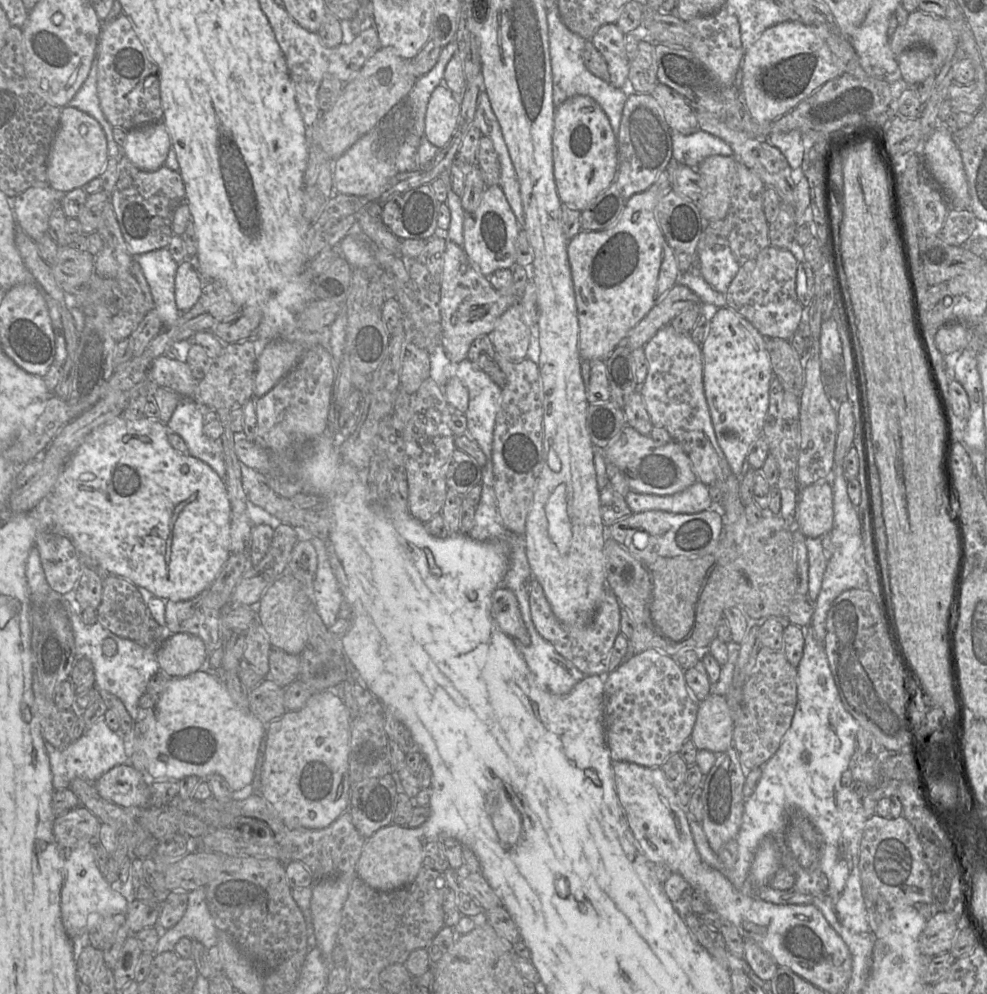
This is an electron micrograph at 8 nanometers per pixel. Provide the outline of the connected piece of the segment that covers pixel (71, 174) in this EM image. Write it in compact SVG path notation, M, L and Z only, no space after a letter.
M63 107L48 156L47 180L50 187L59 193L82 188L101 175L108 159L107 140L99 122L77 108Z

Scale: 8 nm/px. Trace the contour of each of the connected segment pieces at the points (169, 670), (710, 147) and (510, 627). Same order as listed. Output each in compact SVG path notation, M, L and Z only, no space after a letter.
M188 633L169 634L155 655L160 670L170 678L183 678L201 670L208 658L204 642Z
M699 128L689 135L671 130L671 139L672 159L691 168L697 168L709 156L733 155L729 144Z
M499 586L491 596L491 615L499 628L522 645L530 643L530 636L522 620L515 594Z

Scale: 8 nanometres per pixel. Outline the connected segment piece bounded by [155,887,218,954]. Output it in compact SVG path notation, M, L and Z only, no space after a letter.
M205 887L188 892L188 903L183 917L170 929L161 931L155 954L173 951L182 937L199 941L207 949L217 945L218 929L207 905Z

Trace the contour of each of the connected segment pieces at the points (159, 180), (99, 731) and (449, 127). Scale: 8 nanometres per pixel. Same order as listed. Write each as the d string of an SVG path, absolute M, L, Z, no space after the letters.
M124 155L118 159L117 178L110 195L123 238L133 255L166 248L172 237L172 218L176 208L185 201L185 186L179 172L165 165L155 171L136 167Z
M104 718L96 720L76 741L64 749L57 749L46 741L45 747L49 756L55 790L69 788L71 781L75 778L94 783L113 767L128 764L129 760L122 735L111 730Z
M444 84L432 92L425 114L424 136L430 143L443 148L451 139L457 125L461 105Z

